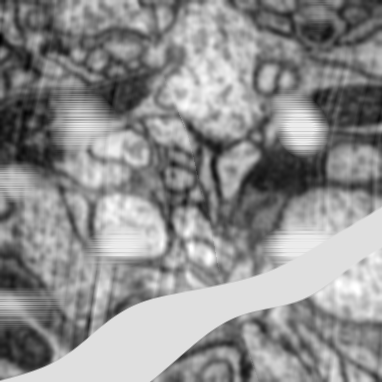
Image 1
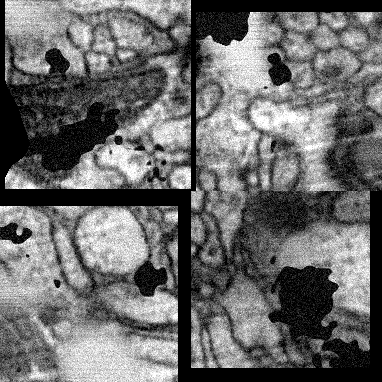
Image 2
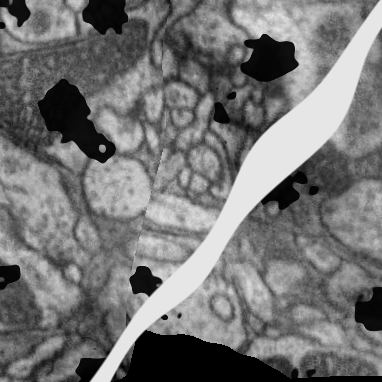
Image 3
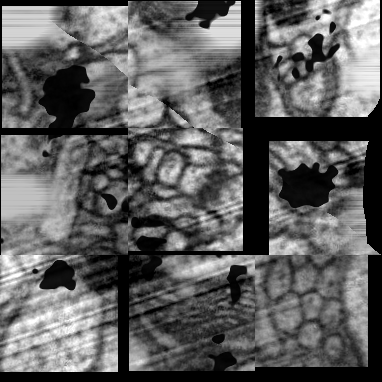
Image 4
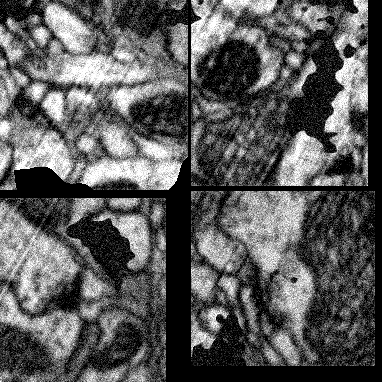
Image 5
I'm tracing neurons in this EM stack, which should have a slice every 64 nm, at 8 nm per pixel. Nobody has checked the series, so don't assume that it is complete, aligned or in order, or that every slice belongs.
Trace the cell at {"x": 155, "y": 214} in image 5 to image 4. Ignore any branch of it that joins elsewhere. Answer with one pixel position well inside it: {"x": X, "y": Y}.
{"x": 194, "y": 137}

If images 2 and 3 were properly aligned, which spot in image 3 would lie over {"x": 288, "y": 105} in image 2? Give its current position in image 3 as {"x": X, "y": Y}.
{"x": 282, "y": 10}

